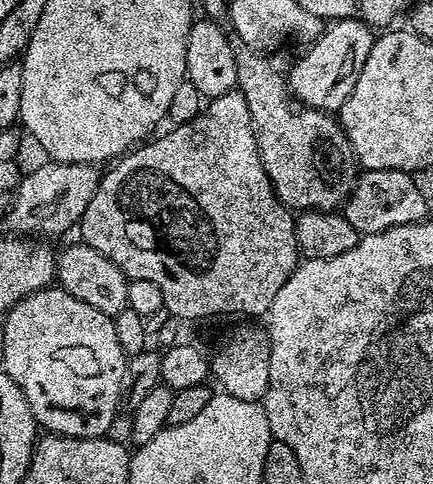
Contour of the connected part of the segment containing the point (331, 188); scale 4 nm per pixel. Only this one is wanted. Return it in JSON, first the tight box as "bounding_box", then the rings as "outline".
{"bounding_box":[229,34,358,212],"outline":[[[235,34],[229,35],[230,50],[234,50],[234,70],[236,71],[236,88],[246,98],[250,110],[252,125],[256,127],[256,141],[262,158],[262,166],[270,178],[276,196],[290,210],[311,210],[313,212],[331,212],[339,209],[348,199],[356,185],[358,165],[356,155],[335,115],[305,108],[299,100],[290,98],[288,82],[272,69],[267,55],[256,52],[242,42]]]}

